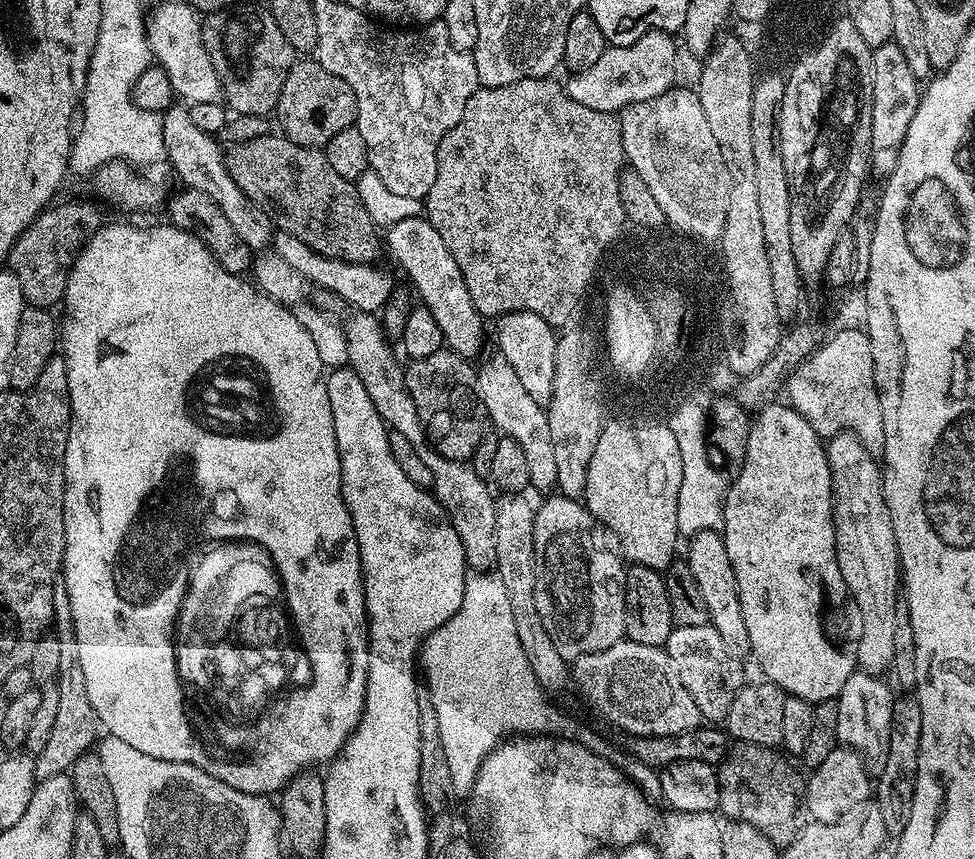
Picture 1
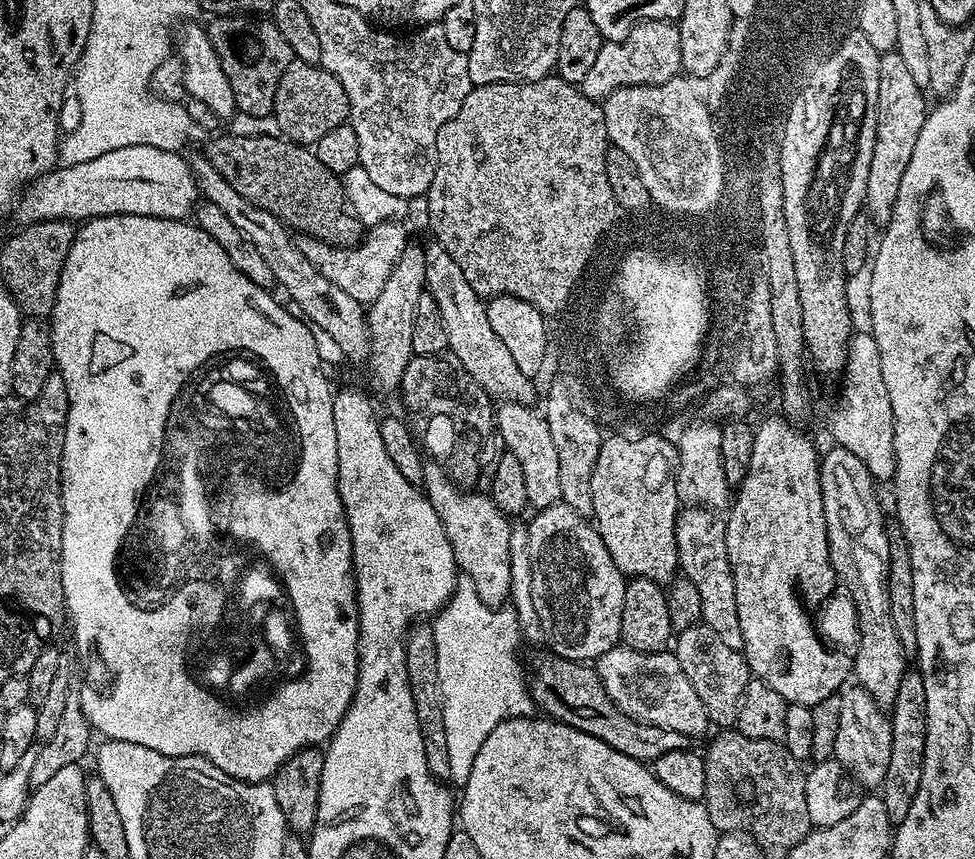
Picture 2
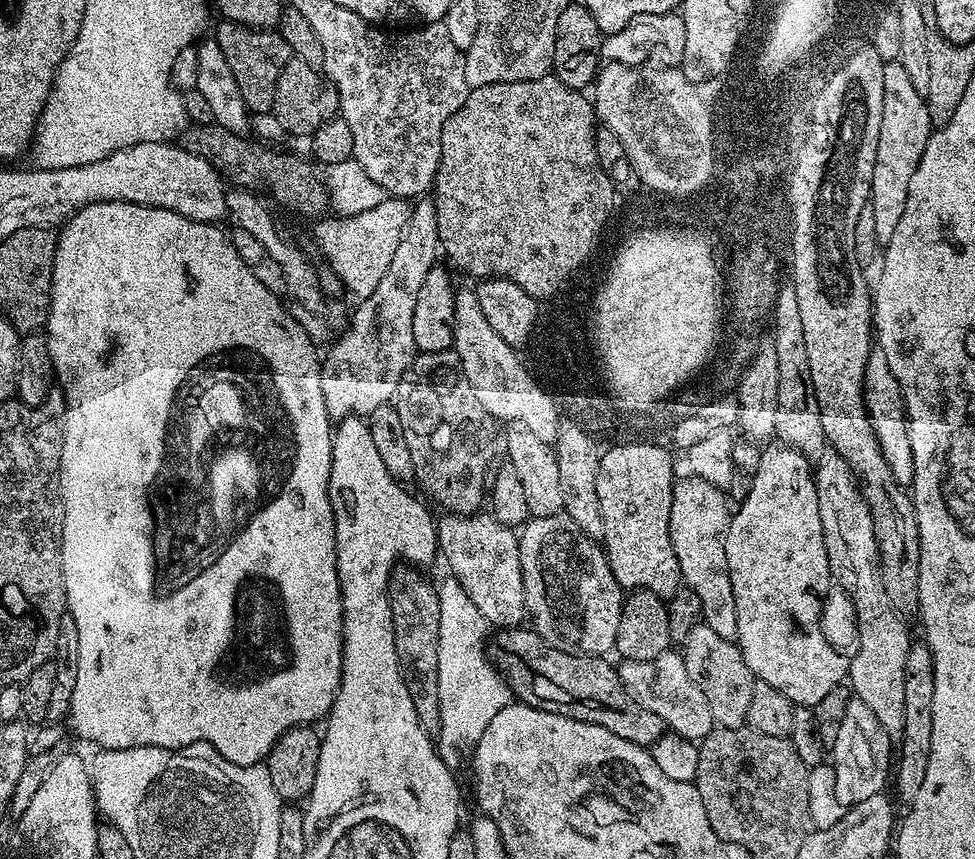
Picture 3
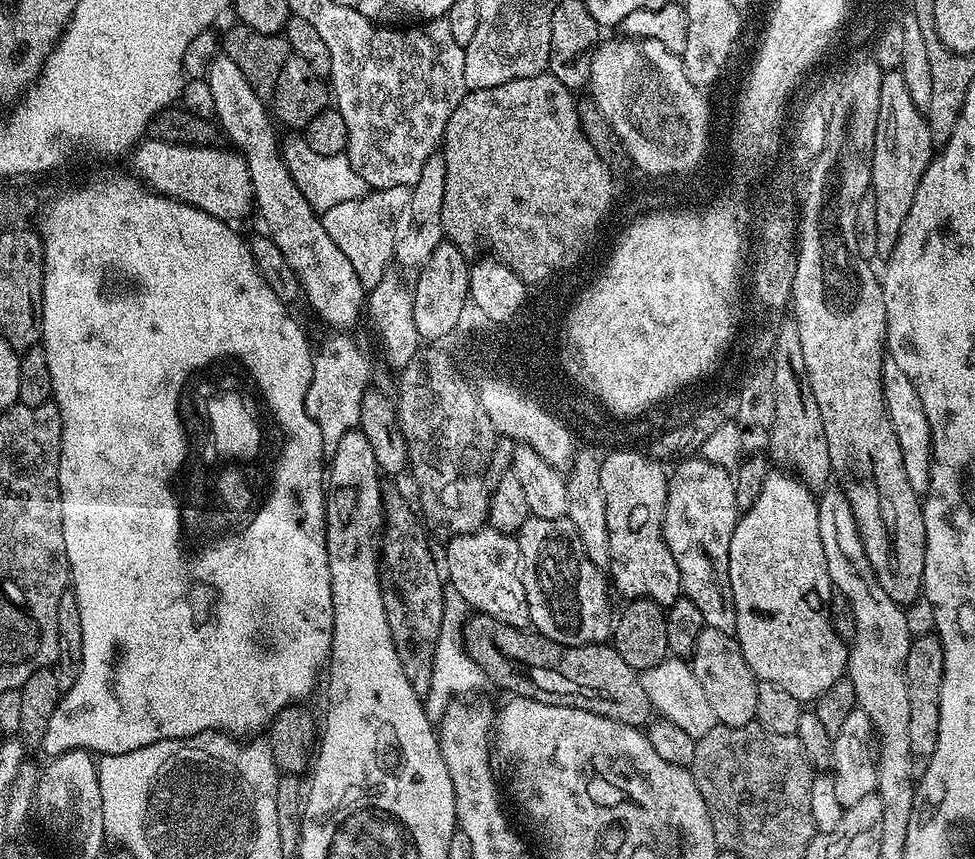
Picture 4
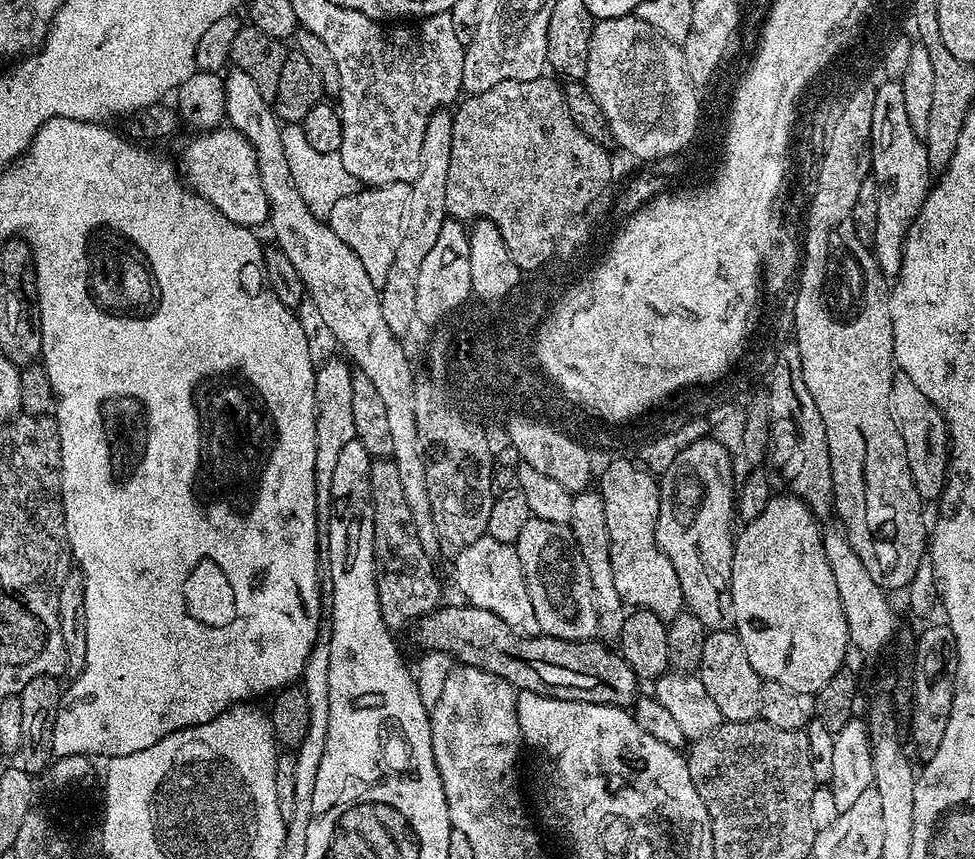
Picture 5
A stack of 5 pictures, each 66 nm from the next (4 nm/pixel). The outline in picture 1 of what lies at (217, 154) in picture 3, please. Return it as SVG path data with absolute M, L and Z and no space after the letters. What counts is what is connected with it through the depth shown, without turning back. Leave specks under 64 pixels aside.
M282 134L275 135L246 140L225 153L227 172L238 188L270 218L277 231L298 238L320 256L350 261L351 264L375 263L382 252L382 242L376 234L378 226L358 197L355 183L336 173L321 149L304 147Z

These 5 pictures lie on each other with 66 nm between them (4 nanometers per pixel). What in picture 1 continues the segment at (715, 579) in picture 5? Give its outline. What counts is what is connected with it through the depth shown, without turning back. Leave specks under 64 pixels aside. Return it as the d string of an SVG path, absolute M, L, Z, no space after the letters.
M716 530L699 532L697 536L691 537L687 544L686 559L691 572L694 573L694 579L698 581L702 598L706 601L708 623L714 630L718 630L718 635L722 637L722 642L726 642L726 650L730 650L730 654L741 658L747 657L752 650L750 634L746 630L746 622L742 622L742 602L738 602L738 582L734 578L734 566L730 566L730 554L726 554L723 535Z

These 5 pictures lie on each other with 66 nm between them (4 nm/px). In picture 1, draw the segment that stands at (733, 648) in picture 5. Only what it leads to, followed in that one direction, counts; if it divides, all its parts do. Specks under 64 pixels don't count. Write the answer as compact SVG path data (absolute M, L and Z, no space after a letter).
M711 624L702 626L675 625L666 645L668 657L676 668L678 678L682 678L682 686L690 690L690 698L694 698L694 706L698 706L701 717L708 722L724 722L728 719L730 702L738 694L738 690L746 683L741 657L730 654L726 650L726 642L718 635Z

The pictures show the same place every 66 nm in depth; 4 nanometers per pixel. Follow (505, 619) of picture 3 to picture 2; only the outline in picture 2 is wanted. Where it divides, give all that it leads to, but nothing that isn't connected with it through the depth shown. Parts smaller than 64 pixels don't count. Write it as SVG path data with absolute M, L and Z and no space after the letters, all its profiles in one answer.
M425 459L422 491L428 497L430 506L442 518L446 538L450 538L450 550L454 550L456 567L474 582L478 598L486 606L498 608L509 603L510 590L510 534L509 517L494 506L491 495L476 490L465 490L446 475L436 460Z

